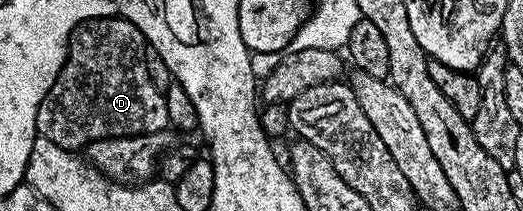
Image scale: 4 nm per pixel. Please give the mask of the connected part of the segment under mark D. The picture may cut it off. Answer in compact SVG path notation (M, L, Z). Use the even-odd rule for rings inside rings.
M100 16L75 28L70 36L64 66L44 102L40 102L38 135L48 138L48 142L56 142L61 148L82 150L87 144L107 140L110 136L145 136L147 132L167 131L170 119L166 97L149 81L145 52L140 30L120 16Z

